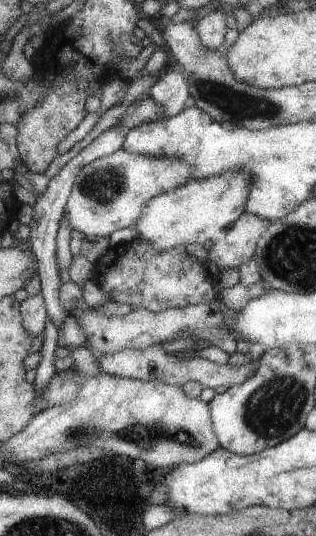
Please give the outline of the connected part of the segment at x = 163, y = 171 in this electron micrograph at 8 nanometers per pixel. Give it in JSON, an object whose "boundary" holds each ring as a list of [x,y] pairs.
{"boundary":[[[119,148],[81,167],[65,202],[65,221],[71,230],[86,236],[105,237],[116,229],[132,228],[137,225],[149,200],[172,192],[191,177],[192,166],[180,158],[151,157]]]}

